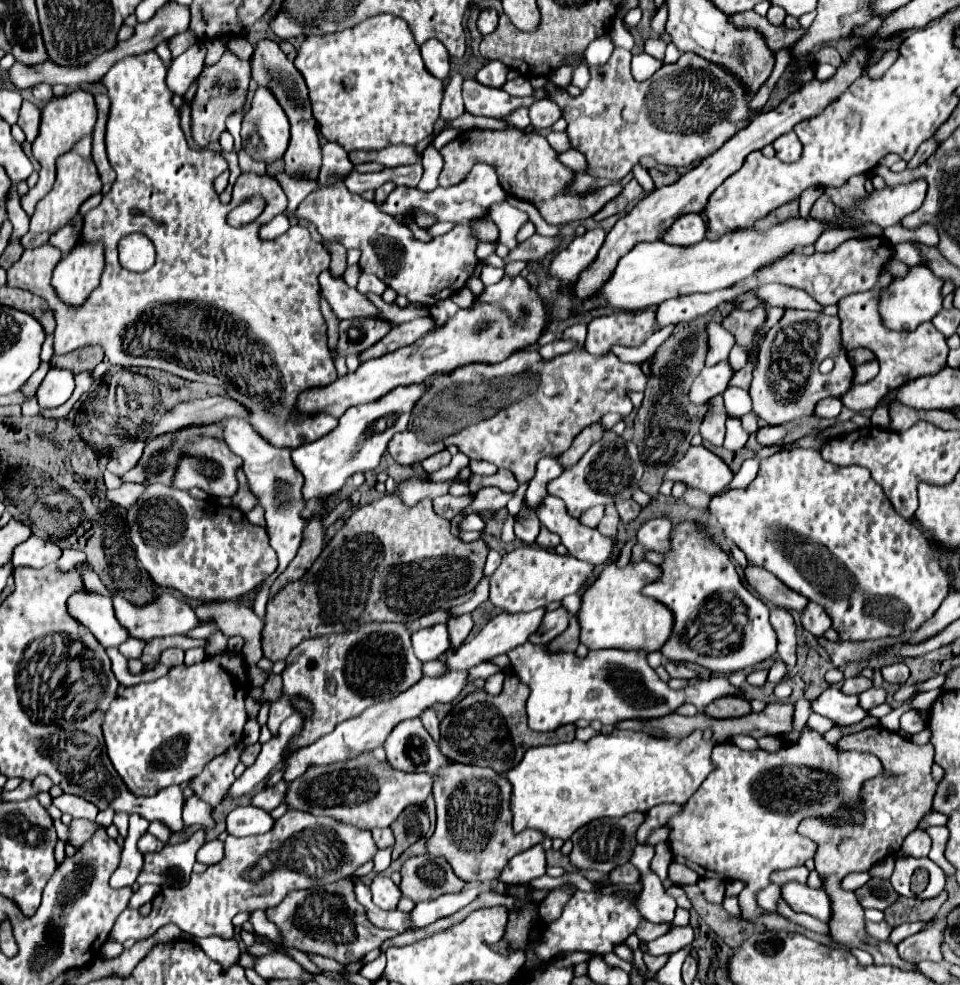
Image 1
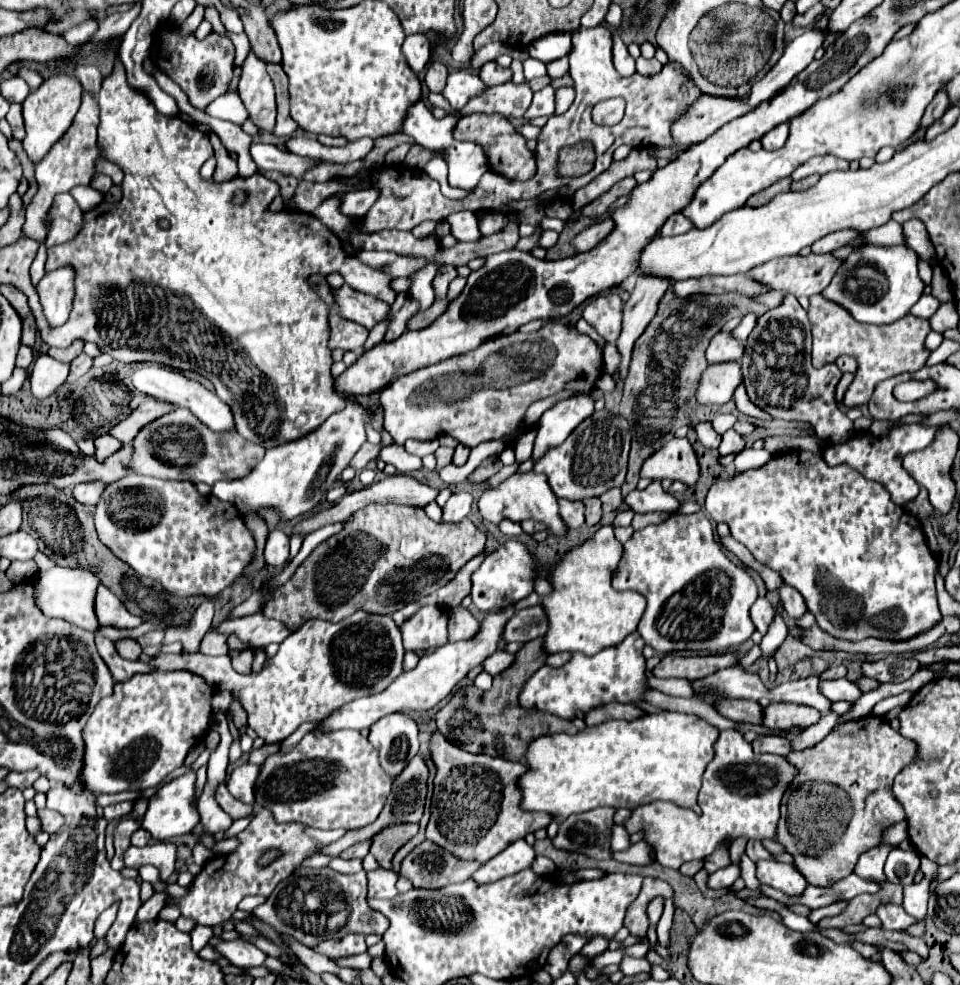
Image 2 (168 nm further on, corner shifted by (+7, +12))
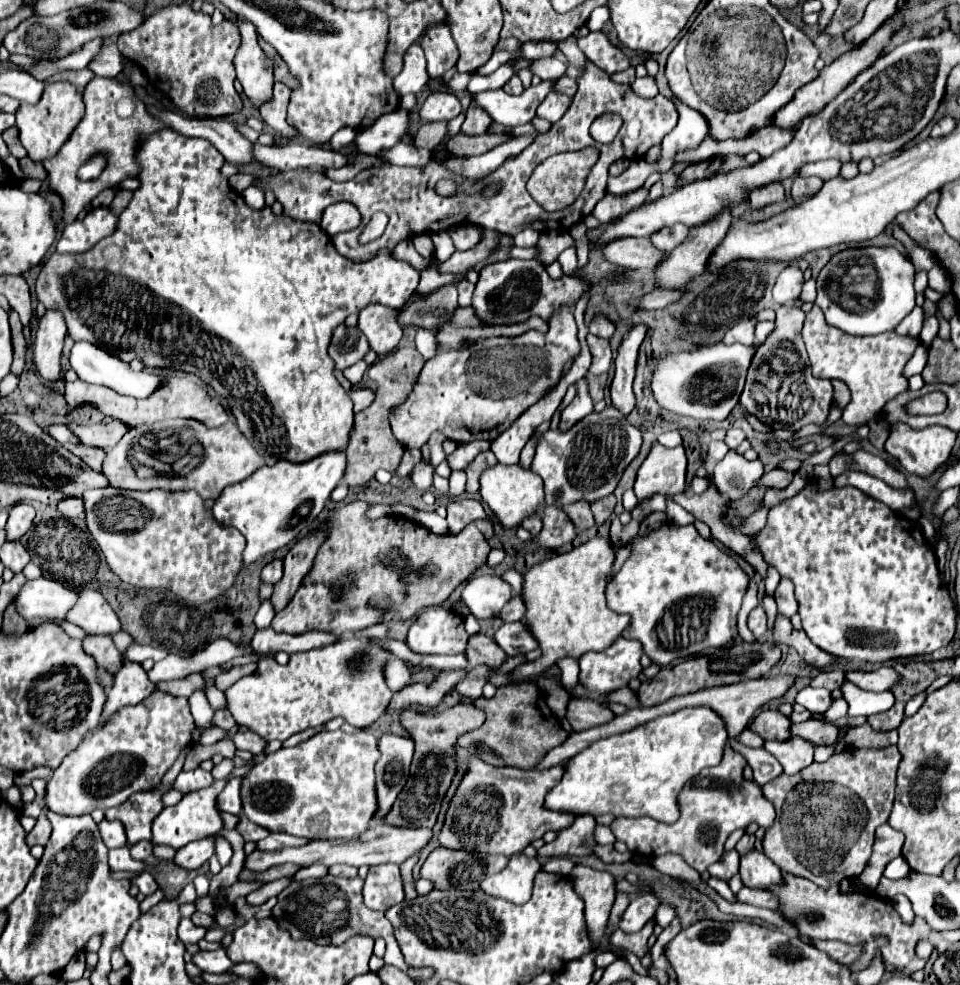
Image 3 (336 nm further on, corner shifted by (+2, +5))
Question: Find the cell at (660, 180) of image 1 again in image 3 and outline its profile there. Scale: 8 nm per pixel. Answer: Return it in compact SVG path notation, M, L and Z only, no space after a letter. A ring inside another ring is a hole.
M471 102L469 110L467 110L467 116L465 116L465 122L463 122L463 126L461 126L461 132L463 132L463 134L471 134L471 136L475 136L475 134L485 134L491 122L493 122L493 120L489 118L489 114L487 114L479 104Z

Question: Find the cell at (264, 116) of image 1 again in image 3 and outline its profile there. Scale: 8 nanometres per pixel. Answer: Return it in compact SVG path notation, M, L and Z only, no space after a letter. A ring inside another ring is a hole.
M239 20L239 34L241 46L233 60L237 80L243 84L243 90L255 108L259 108L263 102L267 102L267 98L271 98L273 64L259 46L255 26L251 26L247 20Z

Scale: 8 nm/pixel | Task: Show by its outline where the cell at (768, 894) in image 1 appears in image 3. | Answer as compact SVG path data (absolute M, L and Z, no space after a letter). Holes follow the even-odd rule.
M663 854L663 856L655 856L649 860L649 864L665 874L665 876L677 876L677 878L683 878L683 880L689 880L689 882L695 882L695 884L701 884L701 878L699 878L699 872L693 870L689 864L685 864L685 860L677 854Z

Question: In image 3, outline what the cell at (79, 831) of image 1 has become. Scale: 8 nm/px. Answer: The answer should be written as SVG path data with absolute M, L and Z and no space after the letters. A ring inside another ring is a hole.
M41 814L39 818L37 818L37 824L35 824L35 828L27 834L27 844L29 846L35 846L35 844L41 844L41 846L45 846L47 844L47 840L49 840L49 836L51 836L51 824L47 822L47 816L45 814Z

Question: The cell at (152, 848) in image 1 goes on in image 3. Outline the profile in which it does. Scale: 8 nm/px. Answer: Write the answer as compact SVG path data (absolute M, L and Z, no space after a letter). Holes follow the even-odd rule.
M139 842L135 846L131 846L131 858L133 860L147 860L151 856L151 842Z

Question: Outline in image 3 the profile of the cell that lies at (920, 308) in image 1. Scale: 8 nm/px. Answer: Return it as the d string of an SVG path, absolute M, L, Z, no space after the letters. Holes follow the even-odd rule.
M861 246L837 252L817 276L817 300L827 324L847 334L867 336L893 330L913 308L913 264L897 248Z

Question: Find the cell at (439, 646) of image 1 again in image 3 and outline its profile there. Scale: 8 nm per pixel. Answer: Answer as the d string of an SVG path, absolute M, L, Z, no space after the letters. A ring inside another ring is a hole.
M443 606L425 608L407 634L407 646L419 654L461 654L467 640L463 618Z

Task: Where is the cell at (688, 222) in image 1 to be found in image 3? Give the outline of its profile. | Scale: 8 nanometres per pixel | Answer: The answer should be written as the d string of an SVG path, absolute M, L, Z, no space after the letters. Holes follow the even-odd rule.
M675 224L671 228L663 228L659 232L655 232L651 236L651 242L653 246L659 246L659 250L667 250L671 252L675 246L679 246L683 242L683 238L687 238L687 226L683 224Z

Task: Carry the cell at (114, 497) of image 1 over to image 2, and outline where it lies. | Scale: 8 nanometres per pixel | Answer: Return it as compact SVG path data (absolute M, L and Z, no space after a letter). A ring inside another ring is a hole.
M102 481L82 483L82 485L74 487L74 497L76 497L76 501L80 501L84 505L96 505L100 501L104 489L106 489L106 483L102 483Z

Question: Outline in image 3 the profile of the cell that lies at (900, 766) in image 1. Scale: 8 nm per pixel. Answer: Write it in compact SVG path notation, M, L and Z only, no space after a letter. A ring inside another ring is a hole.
M897 746L883 750L853 750L847 748L841 754L831 756L823 764L811 764L795 776L781 774L775 780L761 786L767 800L773 802L777 818L771 828L767 828L763 838L763 854L771 858L783 872L803 876L823 888L839 884L843 878L853 878L863 872L867 858L871 856L875 828L885 824L893 810L895 796L895 772L899 766Z

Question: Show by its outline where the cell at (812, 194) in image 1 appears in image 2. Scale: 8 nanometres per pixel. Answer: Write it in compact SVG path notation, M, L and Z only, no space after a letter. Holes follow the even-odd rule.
M824 155L824 157L812 157L810 161L806 161L804 165L800 165L794 173L792 173L792 179L794 181L800 181L800 179L806 179L810 175L824 175L832 169L848 169L850 163L844 161L844 159L838 159L838 157L832 157L832 155Z

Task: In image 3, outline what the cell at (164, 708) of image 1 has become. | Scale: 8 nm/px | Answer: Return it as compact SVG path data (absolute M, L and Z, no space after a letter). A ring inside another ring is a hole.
M159 690L145 702L119 710L105 726L87 734L77 750L53 770L45 788L45 806L61 816L81 816L91 814L95 808L119 806L131 794L149 790L159 782L179 750L189 746L193 728L187 698L175 698Z

